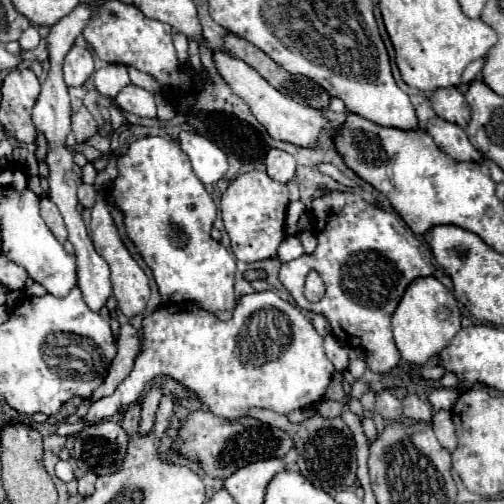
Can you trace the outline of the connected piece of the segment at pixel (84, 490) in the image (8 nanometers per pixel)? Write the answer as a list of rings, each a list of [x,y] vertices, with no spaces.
[[[86,473],[84,477],[78,479],[78,493],[82,497],[88,497],[94,493],[94,483],[96,483],[96,475],[94,473]]]

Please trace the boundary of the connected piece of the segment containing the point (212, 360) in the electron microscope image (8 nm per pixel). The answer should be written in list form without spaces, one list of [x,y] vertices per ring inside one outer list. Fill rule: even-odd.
[[[262,291],[262,293],[252,293],[244,295],[230,321],[220,321],[212,313],[204,309],[194,309],[194,311],[180,311],[170,315],[170,307],[160,307],[152,315],[144,319],[144,345],[140,355],[136,357],[132,373],[124,379],[124,383],[108,397],[98,399],[90,405],[88,413],[76,421],[76,423],[62,423],[56,429],[56,435],[62,437],[76,437],[80,431],[86,427],[100,423],[118,411],[126,409],[128,405],[136,403],[144,387],[154,381],[158,375],[168,375],[180,383],[184,383],[190,391],[196,393],[196,397],[216,415],[224,419],[238,419],[248,413],[252,407],[264,407],[272,409],[276,413],[290,413],[296,409],[302,409],[306,405],[312,405],[322,399],[332,375],[334,375],[334,365],[324,353],[324,339],[318,335],[314,329],[312,321],[292,303],[280,299],[274,291]]]

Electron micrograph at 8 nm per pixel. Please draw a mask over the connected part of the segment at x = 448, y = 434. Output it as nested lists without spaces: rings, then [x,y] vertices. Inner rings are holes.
[[[440,411],[432,417],[432,427],[434,433],[438,437],[438,441],[448,449],[454,451],[456,449],[456,433],[454,433],[454,425],[452,425],[452,417],[446,411]]]

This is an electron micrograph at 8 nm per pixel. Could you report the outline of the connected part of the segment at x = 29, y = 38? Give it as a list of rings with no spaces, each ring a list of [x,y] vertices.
[[[30,25],[30,27],[22,33],[22,37],[20,37],[20,41],[18,41],[18,43],[22,45],[22,49],[24,49],[24,51],[28,51],[28,49],[36,49],[36,45],[40,43],[38,29],[36,29],[34,25]]]

